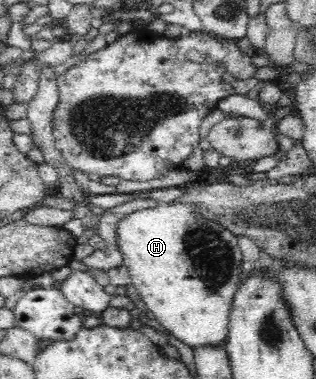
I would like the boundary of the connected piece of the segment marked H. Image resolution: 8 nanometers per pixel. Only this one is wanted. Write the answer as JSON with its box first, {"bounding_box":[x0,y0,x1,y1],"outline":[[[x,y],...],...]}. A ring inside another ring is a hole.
{"bounding_box":[117,202,243,349],"outline":[[[174,202],[138,210],[121,218],[117,226],[117,243],[123,256],[123,266],[131,275],[131,283],[166,331],[192,349],[199,346],[225,347],[232,301],[243,272],[238,236],[214,219],[198,217],[195,206]]]}

